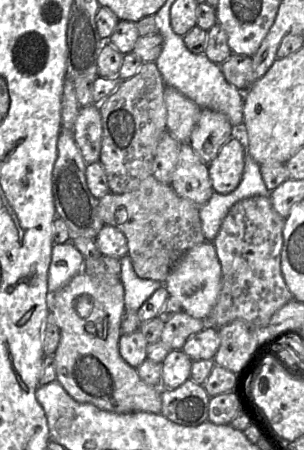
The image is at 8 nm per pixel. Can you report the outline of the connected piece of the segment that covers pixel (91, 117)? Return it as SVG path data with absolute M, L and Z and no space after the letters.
M98 106L81 107L73 129L74 140L87 164L100 158L102 122Z

